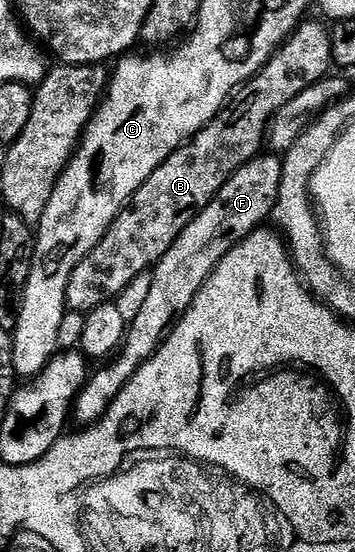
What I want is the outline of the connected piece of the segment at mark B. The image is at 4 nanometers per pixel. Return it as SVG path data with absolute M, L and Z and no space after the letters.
M305 19L293 29L270 60L235 90L228 103L201 132L181 144L179 150L170 154L170 158L166 158L166 162L162 162L162 166L158 166L158 170L154 170L154 174L150 174L150 178L142 182L142 186L132 195L132 199L117 214L116 221L112 223L110 230L106 230L98 246L94 246L94 250L90 250L90 254L86 254L86 258L82 258L82 262L78 262L78 266L70 274L70 282L66 286L67 311L90 313L99 304L107 304L119 298L126 290L126 286L134 282L134 278L138 278L138 274L155 269L166 254L166 250L174 246L182 230L190 226L192 219L213 200L218 190L222 190L222 186L226 186L229 178L246 162L261 155L266 144L268 125L275 112L333 71L332 34L329 25L319 24L318 21L310 19Z

